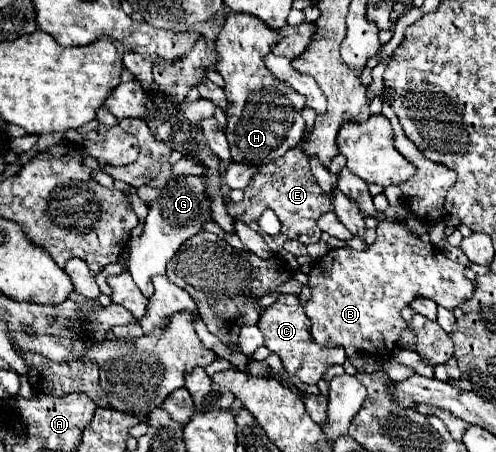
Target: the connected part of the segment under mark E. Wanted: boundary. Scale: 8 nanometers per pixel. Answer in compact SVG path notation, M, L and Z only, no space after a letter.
M296 147L290 149L284 157L276 159L272 163L260 165L256 175L252 177L248 189L244 189L244 199L240 203L236 203L236 209L234 209L232 201L228 201L226 207L228 207L230 217L234 217L238 221L244 221L250 229L258 227L258 217L262 215L264 209L272 209L282 223L282 231L276 237L270 237L264 231L260 235L264 237L264 241L270 245L270 249L274 253L278 253L282 249L286 239L296 239L304 245L318 243L322 231L318 229L316 221L320 219L320 215L324 215L332 209L328 195L318 187L312 171L310 171L308 157Z

